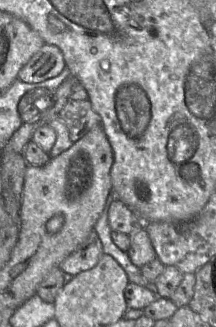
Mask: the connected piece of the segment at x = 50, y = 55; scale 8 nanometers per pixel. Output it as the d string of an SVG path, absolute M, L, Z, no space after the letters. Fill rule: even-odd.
M45 43L18 73L18 79L26 83L40 83L58 76L65 68L61 50Z

